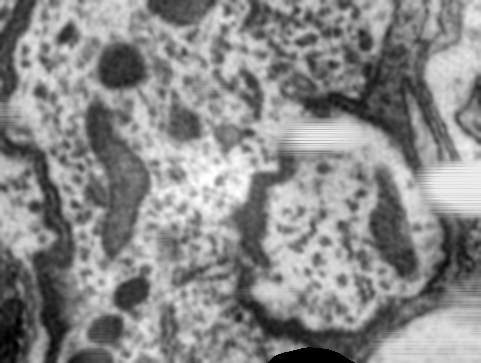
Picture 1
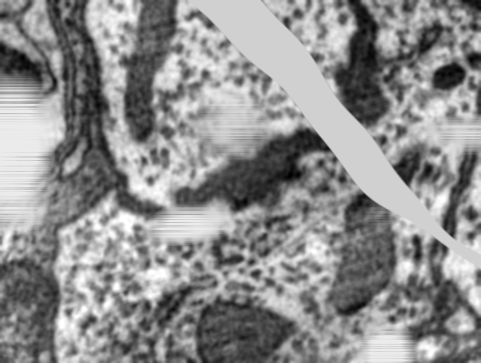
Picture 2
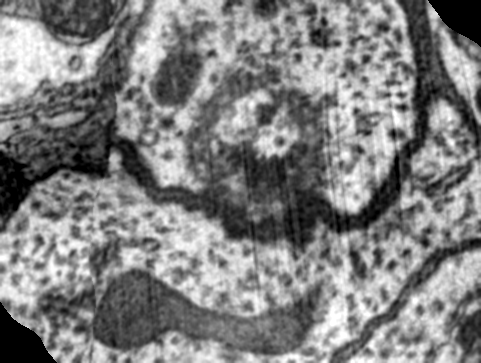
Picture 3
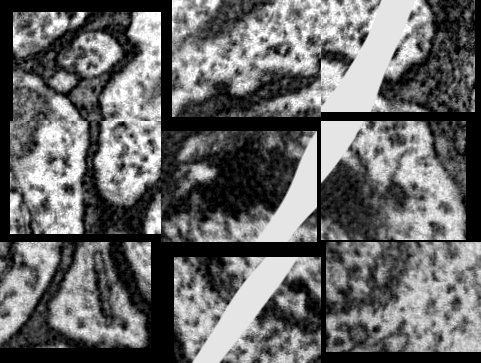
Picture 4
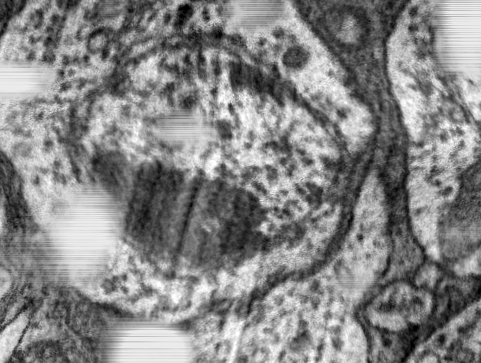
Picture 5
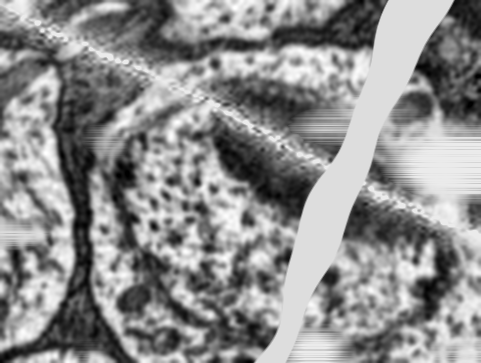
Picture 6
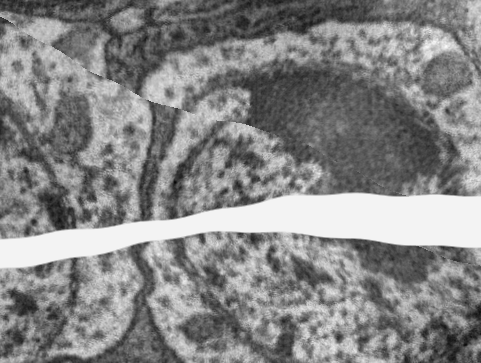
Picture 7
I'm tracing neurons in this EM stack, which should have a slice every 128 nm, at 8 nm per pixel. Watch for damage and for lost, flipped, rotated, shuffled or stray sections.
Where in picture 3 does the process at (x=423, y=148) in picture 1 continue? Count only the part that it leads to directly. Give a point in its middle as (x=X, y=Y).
(x=66, y=118)

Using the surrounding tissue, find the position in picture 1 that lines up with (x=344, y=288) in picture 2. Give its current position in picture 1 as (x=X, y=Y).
(x=107, y=92)

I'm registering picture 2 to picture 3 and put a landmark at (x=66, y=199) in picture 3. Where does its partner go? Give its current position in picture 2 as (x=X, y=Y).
(x=97, y=269)

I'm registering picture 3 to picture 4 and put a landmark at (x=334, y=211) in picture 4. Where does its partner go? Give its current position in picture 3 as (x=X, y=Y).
(x=222, y=120)

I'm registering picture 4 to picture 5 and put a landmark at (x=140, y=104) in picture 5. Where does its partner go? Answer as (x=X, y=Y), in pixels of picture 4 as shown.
(x=363, y=279)

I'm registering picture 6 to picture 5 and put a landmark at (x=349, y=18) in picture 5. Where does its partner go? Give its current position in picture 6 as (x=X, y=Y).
(x=91, y=324)

